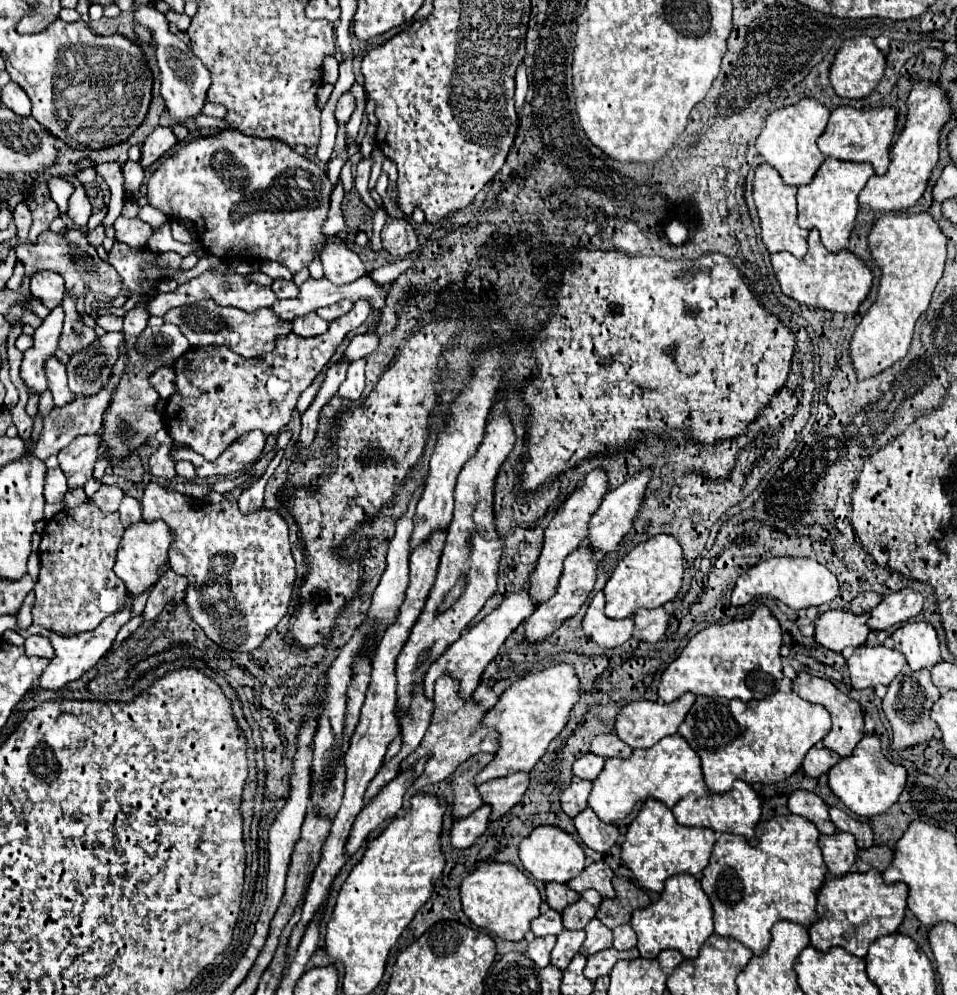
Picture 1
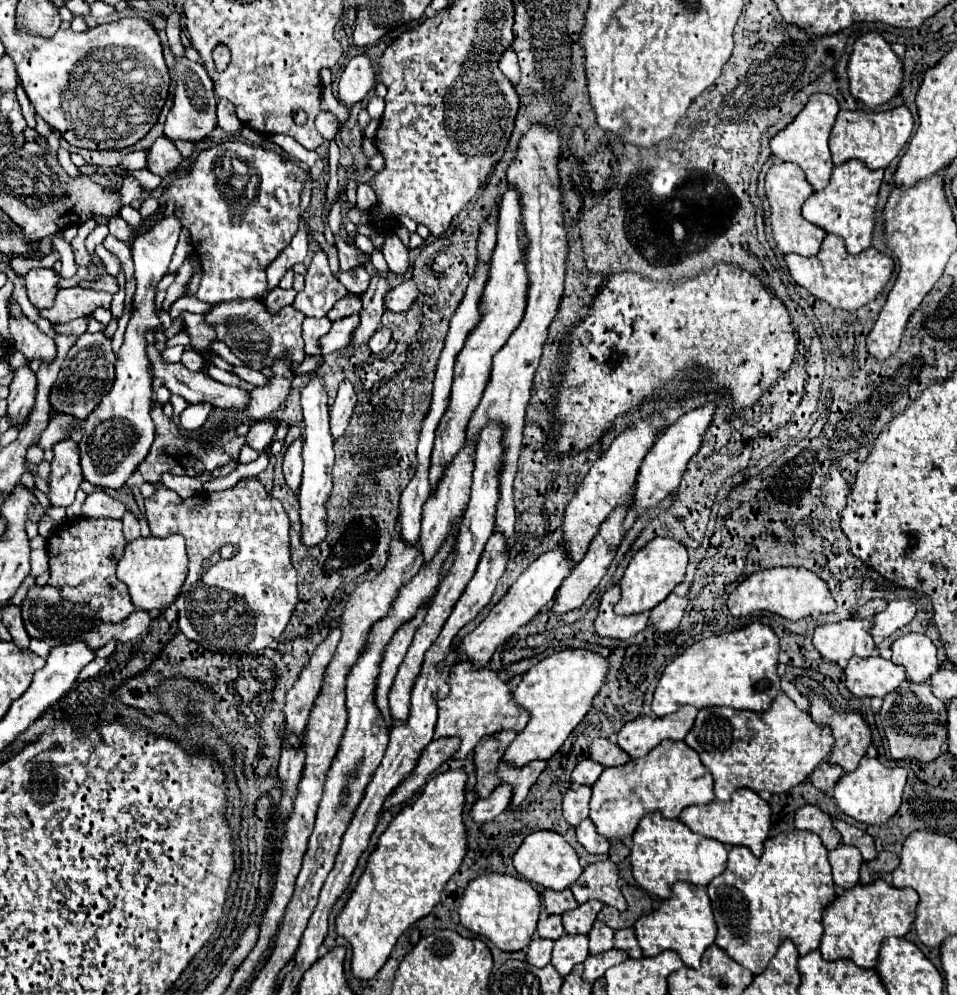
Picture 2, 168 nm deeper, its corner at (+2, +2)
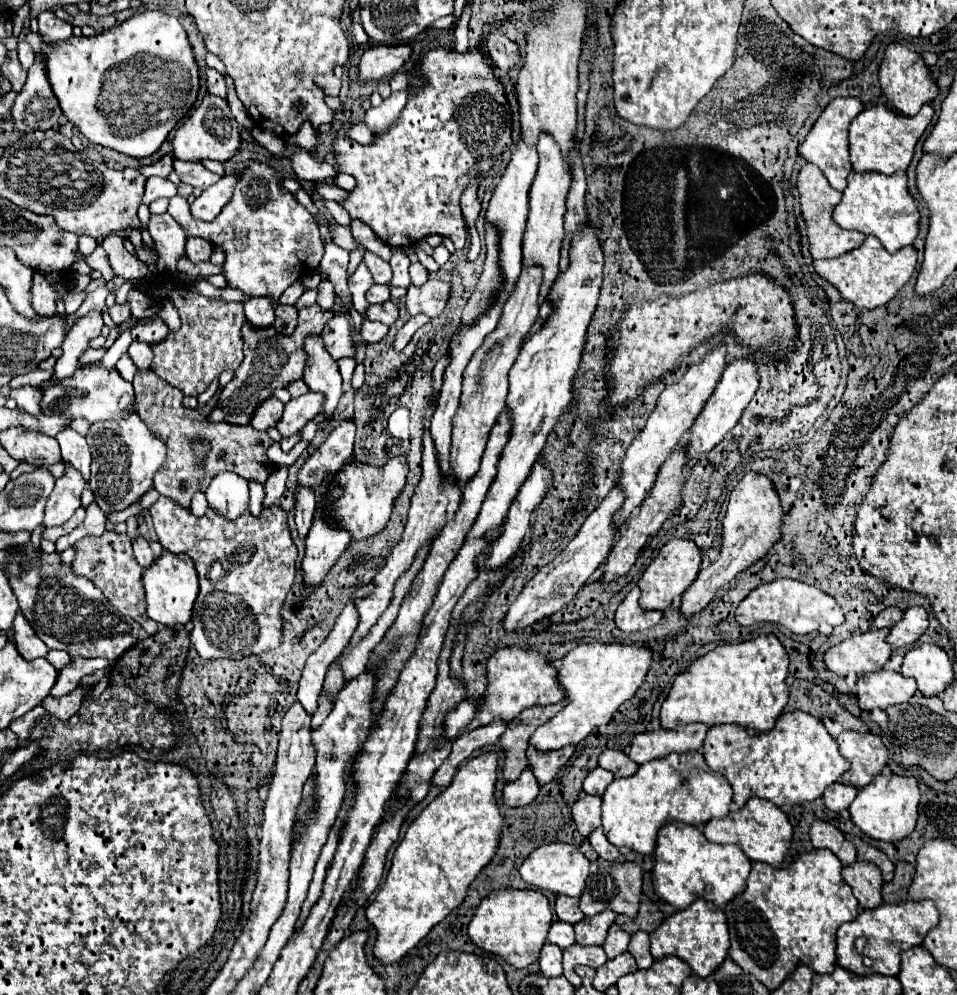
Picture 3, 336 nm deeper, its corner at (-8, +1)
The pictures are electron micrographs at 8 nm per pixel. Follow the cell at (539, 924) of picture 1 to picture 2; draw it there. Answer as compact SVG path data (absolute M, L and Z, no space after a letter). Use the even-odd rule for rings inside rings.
M543 915L537 923L537 935L543 939L559 939L563 935L563 925L559 915Z

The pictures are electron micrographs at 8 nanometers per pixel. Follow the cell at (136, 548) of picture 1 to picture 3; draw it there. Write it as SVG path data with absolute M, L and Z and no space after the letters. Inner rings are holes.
M163 552L153 566L143 572L143 586L147 596L147 614L151 620L163 626L187 624L191 620L191 610L199 592L199 580L193 566L193 560L187 554L173 556L171 552Z

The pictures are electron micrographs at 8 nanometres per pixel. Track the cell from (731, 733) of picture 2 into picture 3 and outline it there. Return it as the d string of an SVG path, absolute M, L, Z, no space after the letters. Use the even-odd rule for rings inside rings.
M805 712L781 714L775 726L761 736L749 736L745 728L735 724L709 728L703 752L709 768L729 780L733 802L739 808L743 808L751 796L765 798L775 806L811 802L849 770L849 762L839 754L839 746L829 736L823 722Z

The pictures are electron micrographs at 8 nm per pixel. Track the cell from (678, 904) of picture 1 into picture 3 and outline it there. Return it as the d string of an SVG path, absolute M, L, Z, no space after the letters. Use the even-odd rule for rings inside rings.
M695 900L689 908L669 916L651 934L651 956L655 960L661 960L665 956L677 956L683 962L687 962L697 976L711 976L729 956L729 930L723 910L719 910L707 900Z

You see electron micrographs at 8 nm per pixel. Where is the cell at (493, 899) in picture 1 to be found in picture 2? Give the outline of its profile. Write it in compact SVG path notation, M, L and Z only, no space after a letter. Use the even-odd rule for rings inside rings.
M485 873L469 881L459 905L461 923L473 933L493 941L503 951L527 949L535 933L539 911L541 899L533 885L525 879L517 879L505 873Z

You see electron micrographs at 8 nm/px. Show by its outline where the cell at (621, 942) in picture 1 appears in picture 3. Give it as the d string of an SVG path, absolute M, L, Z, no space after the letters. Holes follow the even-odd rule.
M645 932L633 934L631 944L629 944L629 952L637 960L637 968L649 968L653 964L653 956L649 952L649 934L645 934Z

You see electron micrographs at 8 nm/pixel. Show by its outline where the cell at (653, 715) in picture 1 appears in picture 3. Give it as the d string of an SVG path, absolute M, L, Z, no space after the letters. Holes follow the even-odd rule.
M685 724L677 730L657 730L637 734L629 748L629 758L635 764L645 764L655 758L665 758L671 752L683 754L703 746L707 728L705 724Z

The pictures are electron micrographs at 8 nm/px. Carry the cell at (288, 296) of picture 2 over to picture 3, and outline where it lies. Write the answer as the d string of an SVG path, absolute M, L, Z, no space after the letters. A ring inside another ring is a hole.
M277 306L275 308L275 328L281 336L291 336L297 328L297 310L293 306Z

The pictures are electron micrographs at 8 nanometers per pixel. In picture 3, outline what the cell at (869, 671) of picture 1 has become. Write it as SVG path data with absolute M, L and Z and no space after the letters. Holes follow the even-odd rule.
M879 670L863 674L857 680L857 702L861 710L871 712L873 708L889 708L893 704L903 704L917 692L913 678L905 678L899 672Z

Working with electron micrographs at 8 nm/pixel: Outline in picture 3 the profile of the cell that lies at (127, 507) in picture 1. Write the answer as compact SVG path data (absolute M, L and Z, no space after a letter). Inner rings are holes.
M137 538L137 540L133 542L133 552L135 552L137 564L139 564L143 570L149 568L149 564L153 564L153 560L155 560L153 550L149 548L149 544L147 544L143 538Z

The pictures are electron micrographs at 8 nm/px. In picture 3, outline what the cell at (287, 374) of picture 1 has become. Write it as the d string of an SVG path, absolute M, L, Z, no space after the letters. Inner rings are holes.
M363 320L363 326L361 326L363 342L381 342L387 336L387 332L389 332L389 328L385 324Z

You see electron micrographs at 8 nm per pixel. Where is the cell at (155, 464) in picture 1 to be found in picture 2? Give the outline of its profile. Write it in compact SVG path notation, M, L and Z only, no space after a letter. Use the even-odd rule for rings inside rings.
M171 473L161 475L161 485L165 485L167 489L173 489L183 499L201 491L201 483L203 483L201 479L193 479L187 475L171 475Z

